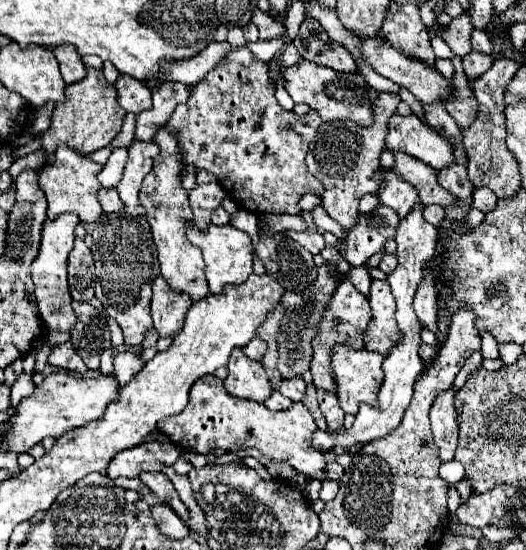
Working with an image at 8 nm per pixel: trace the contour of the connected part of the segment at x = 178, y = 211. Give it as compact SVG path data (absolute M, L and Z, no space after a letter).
M159 128L159 132L153 136L153 140L159 144L161 152L155 158L153 170L143 180L139 202L147 210L155 210L155 212L147 212L147 218L149 218L151 230L153 230L153 240L155 240L157 256L161 262L161 276L167 280L167 284L173 290L189 294L191 302L199 302L209 294L209 290L207 290L207 280L203 278L201 250L197 246L193 246L185 236L185 220L193 220L193 218L191 218L187 192L183 190L181 180L179 180L177 142L163 128Z

